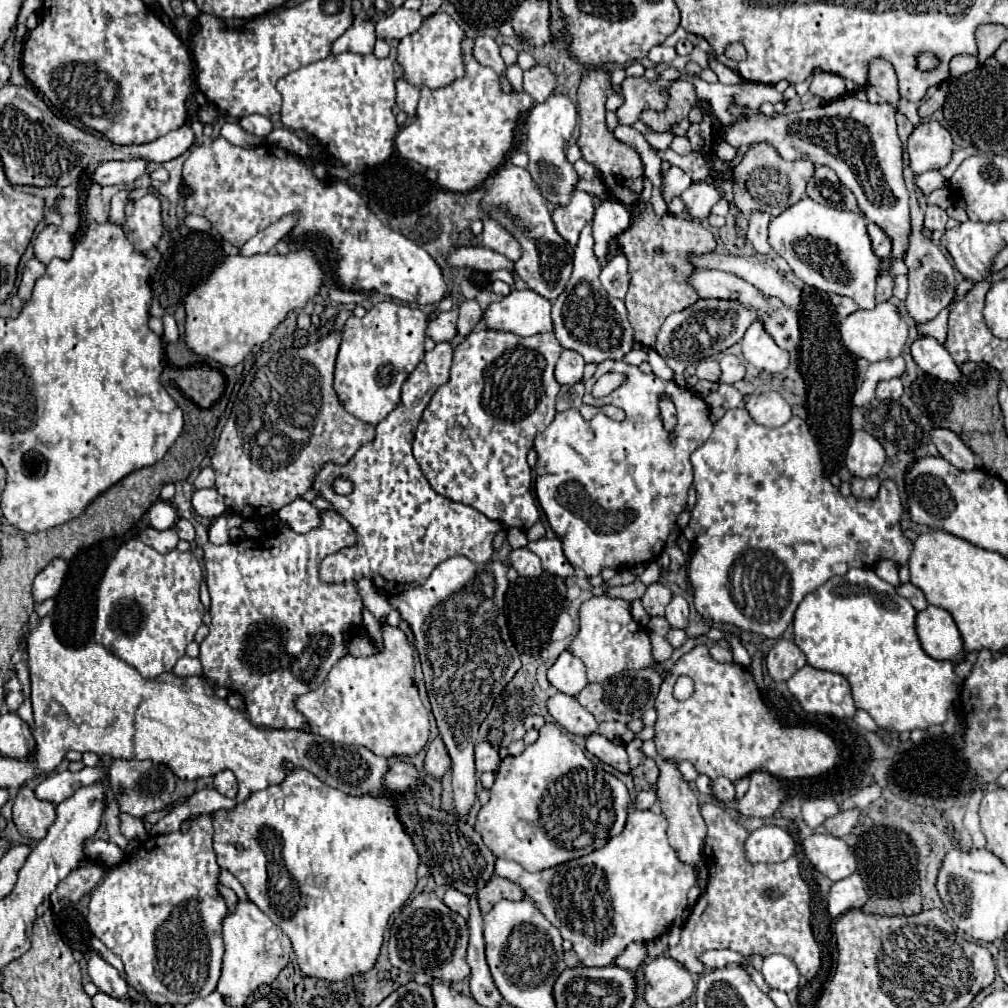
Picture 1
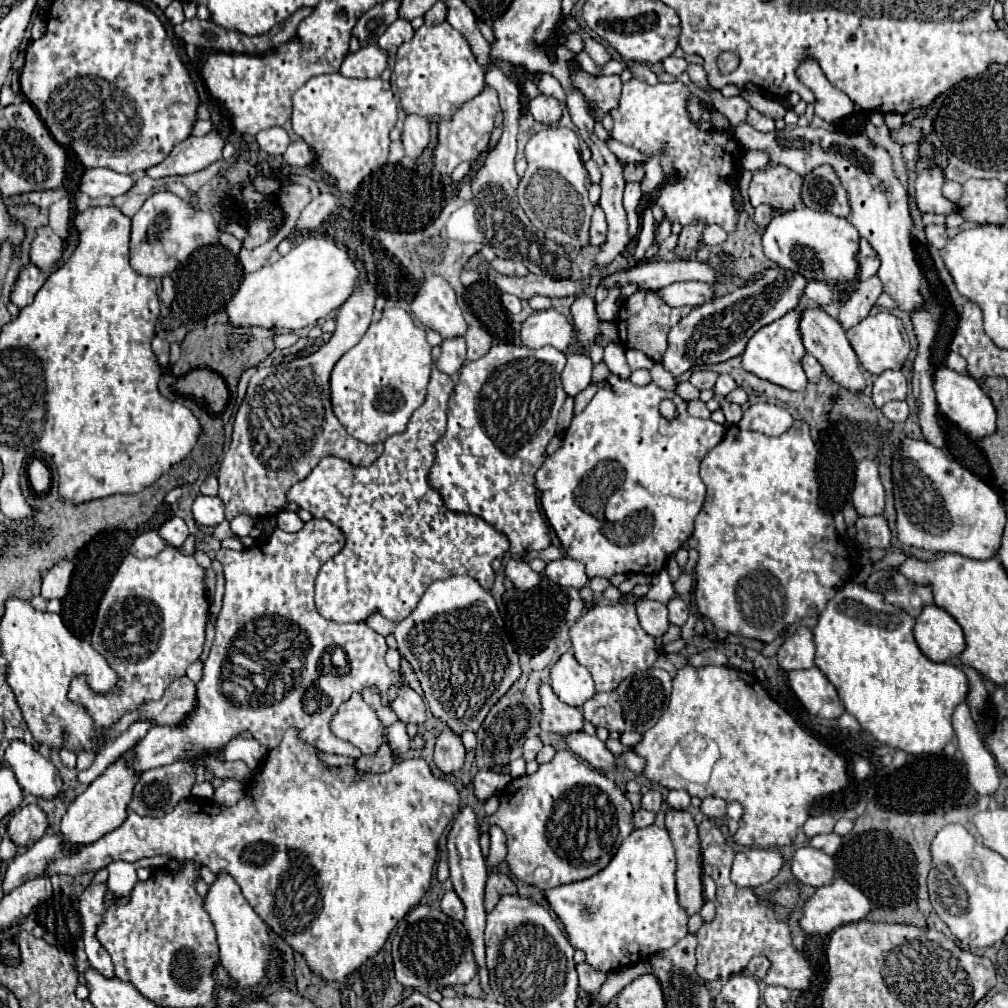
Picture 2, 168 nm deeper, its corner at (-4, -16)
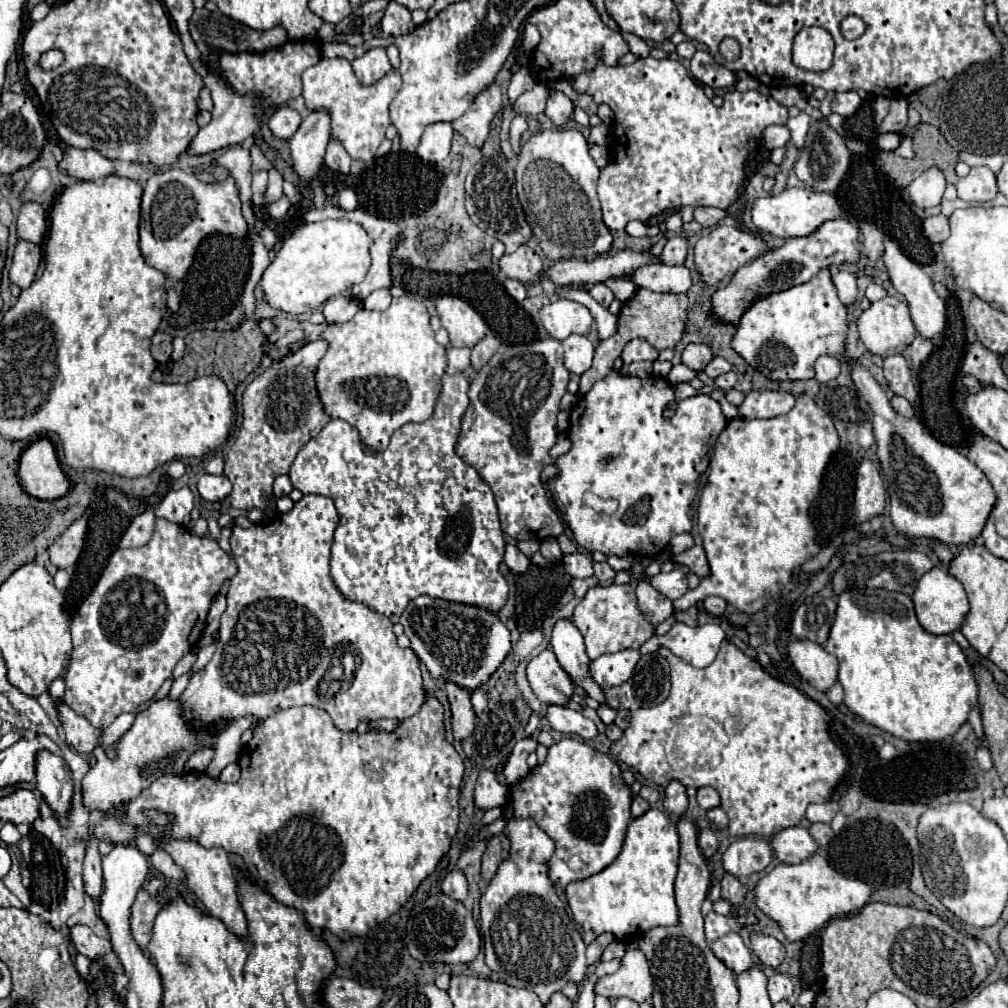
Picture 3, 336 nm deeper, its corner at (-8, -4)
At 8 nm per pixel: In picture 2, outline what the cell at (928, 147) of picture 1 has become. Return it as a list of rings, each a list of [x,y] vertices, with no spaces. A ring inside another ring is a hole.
[[[937,166],[919,172],[917,182],[915,182],[915,190],[917,190],[915,198],[917,198],[917,206],[921,212],[947,216],[957,210],[957,205],[949,202],[947,198],[943,198],[943,194],[941,194],[943,182],[945,182],[943,170]]]

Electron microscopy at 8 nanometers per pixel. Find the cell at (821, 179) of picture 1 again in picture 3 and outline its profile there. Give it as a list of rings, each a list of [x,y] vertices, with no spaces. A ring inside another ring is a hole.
[[[827,118],[813,120],[811,128],[805,136],[805,146],[801,150],[799,160],[795,162],[795,174],[801,182],[805,182],[815,192],[837,192],[841,180],[845,178],[845,172],[849,170],[849,150],[845,140],[835,132],[835,128],[829,124]]]

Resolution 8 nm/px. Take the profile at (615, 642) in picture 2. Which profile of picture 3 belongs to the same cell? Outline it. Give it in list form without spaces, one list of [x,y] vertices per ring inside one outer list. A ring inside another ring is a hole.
[[[611,584],[611,586],[593,586],[587,590],[583,600],[575,606],[573,622],[585,638],[585,648],[591,660],[603,654],[615,654],[625,648],[641,648],[653,636],[653,626],[641,616],[637,608],[635,590],[629,584]]]

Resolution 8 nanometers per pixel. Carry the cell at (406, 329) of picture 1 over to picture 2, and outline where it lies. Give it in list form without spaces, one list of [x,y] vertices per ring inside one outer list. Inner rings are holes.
[[[387,308],[383,310],[383,318],[377,324],[371,324],[365,336],[353,346],[333,368],[331,372],[331,404],[333,412],[345,430],[365,442],[385,442],[389,436],[403,432],[411,414],[425,402],[425,388],[429,384],[429,374],[433,368],[431,346],[425,340],[425,330],[415,326],[413,318],[403,308]]]

